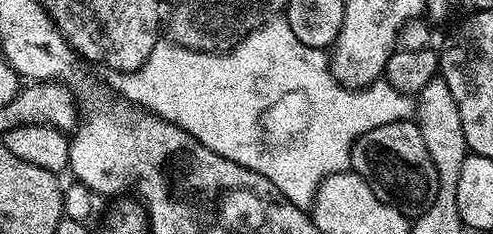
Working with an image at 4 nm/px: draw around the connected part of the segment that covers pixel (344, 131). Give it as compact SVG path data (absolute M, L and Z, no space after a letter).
M283 16L267 19L262 26L256 26L254 30L248 32L238 42L222 52L191 50L188 46L178 46L176 42L170 40L160 40L156 42L153 52L149 52L149 60L145 60L145 64L141 64L141 68L129 72L107 70L105 76L107 76L107 78L105 77L105 85L120 98L144 110L151 111L175 126L180 126L182 130L193 135L198 142L205 144L205 148L217 152L217 156L225 156L225 160L233 160L237 164L265 176L265 180L272 182L283 193L284 198L289 199L293 205L300 208L310 207L311 203L315 201L317 188L325 179L334 174L344 173L350 167L351 146L365 132L369 132L373 128L381 128L381 124L406 122L415 113L412 95L398 94L385 80L373 82L370 86L362 88L352 88L338 82L331 71L328 51L309 48L305 44L301 44L301 40L297 40L297 36L293 36L293 28L289 28L286 17Z

